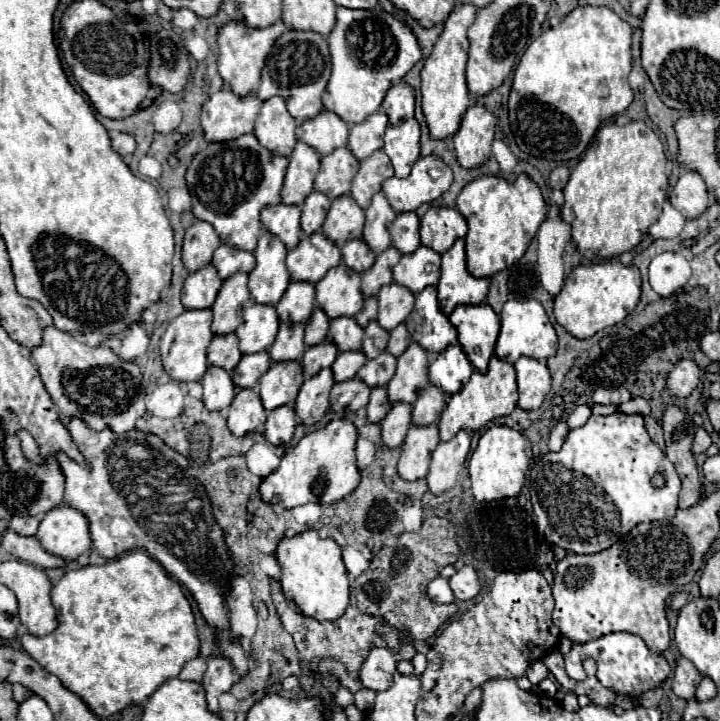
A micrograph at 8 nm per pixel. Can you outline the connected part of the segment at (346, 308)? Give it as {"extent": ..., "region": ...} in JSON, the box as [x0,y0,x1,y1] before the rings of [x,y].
{"extent":[315,262,363,316],"region":[[[343,262],[331,268],[323,280],[315,284],[317,304],[329,316],[355,316],[363,308],[361,274]]]}

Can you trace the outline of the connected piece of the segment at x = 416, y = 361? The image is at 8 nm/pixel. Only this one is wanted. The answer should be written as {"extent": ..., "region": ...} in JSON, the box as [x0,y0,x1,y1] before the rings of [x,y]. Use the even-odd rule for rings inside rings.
{"extent":[387,342,429,402],"region":[[[411,342],[409,348],[397,358],[397,372],[387,384],[387,394],[391,402],[415,402],[419,392],[429,384],[429,352],[423,350],[417,342]]]}

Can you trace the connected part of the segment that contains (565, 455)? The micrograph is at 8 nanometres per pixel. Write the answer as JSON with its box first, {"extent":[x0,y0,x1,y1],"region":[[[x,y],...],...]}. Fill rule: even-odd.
{"extent":[529,412,681,554],"region":[[[615,412],[611,416],[589,416],[585,426],[573,428],[559,452],[545,454],[529,472],[529,492],[533,510],[537,516],[537,528],[543,532],[545,540],[553,546],[561,546],[573,554],[595,554],[613,546],[621,536],[625,536],[639,522],[671,520],[677,512],[677,498],[681,492],[681,482],[675,466],[663,456],[659,446],[649,438],[643,416],[629,416]],[[655,472],[665,474],[665,486],[653,488],[651,476]]]}

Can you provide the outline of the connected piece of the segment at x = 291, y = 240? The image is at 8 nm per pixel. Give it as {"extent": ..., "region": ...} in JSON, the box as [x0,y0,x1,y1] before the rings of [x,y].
{"extent":[261,204,303,248],"region":[[[277,204],[261,210],[263,228],[275,234],[287,248],[297,246],[303,236],[299,218],[301,218],[301,208],[295,204]]]}

